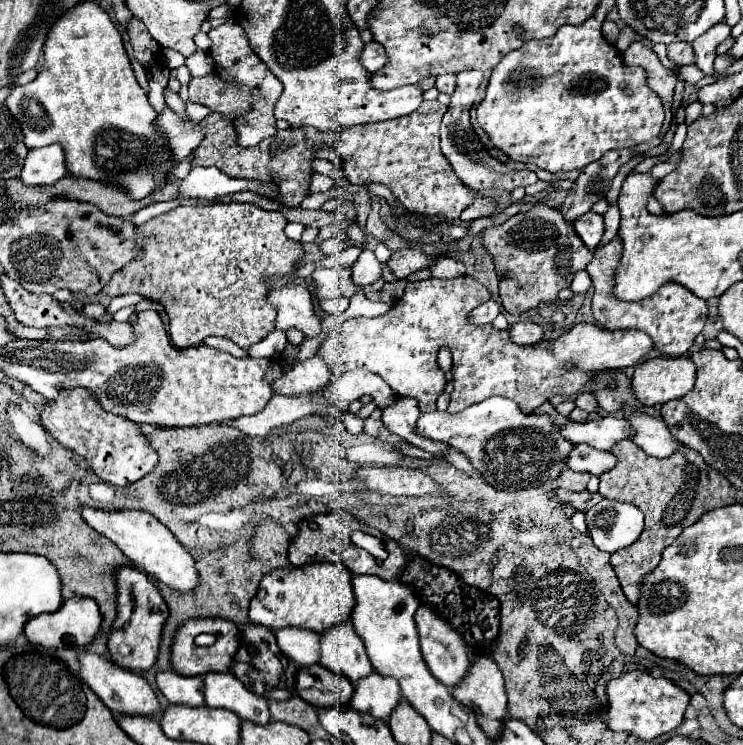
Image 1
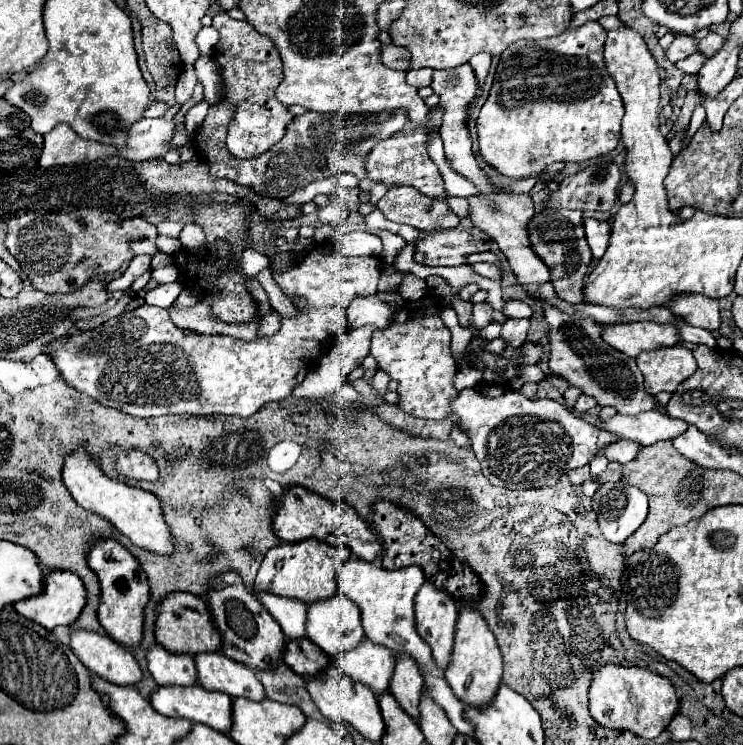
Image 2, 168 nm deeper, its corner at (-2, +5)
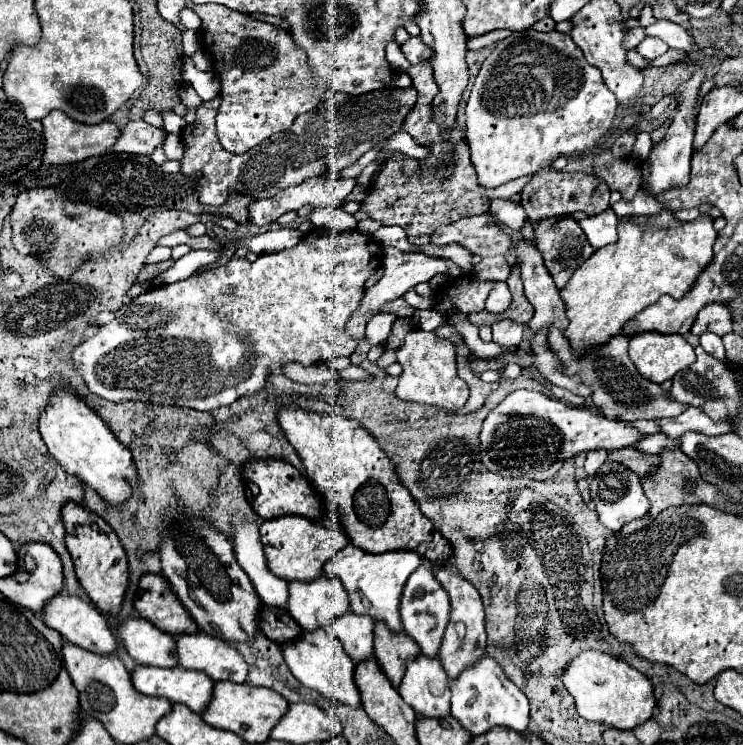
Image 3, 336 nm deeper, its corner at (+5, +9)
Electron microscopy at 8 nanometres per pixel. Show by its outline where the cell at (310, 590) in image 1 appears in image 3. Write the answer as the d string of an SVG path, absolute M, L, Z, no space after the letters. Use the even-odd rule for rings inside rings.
M292 515L264 521L260 525L260 535L262 535L262 545L270 571L286 581L292 579L312 581L320 577L324 565L332 559L332 555L350 543L348 535L338 527L322 525L318 521L310 521L306 517L292 517Z

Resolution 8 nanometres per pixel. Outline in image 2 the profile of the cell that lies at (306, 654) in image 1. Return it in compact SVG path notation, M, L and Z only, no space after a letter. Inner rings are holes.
M261 593L259 601L273 615L273 619L281 625L289 641L305 637L305 627L307 627L307 605L305 603L277 597L273 593Z

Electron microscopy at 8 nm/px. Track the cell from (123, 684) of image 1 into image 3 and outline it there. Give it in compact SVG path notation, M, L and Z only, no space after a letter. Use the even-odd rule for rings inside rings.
M60 591L56 597L52 597L52 601L48 601L48 605L44 605L44 623L56 629L70 643L82 649L88 649L92 653L114 653L116 651L116 637L110 631L104 613L86 595L70 595L66 591Z

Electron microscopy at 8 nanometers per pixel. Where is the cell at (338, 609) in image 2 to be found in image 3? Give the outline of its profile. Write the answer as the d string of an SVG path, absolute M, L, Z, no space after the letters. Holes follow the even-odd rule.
M324 573L314 581L290 581L288 593L288 611L306 631L328 627L336 615L350 609L344 585Z

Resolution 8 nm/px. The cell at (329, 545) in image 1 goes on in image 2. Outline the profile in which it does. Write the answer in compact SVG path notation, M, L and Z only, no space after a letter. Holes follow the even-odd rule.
M291 487L287 489L285 497L277 501L277 511L273 525L275 533L285 543L299 543L305 539L317 539L327 545L345 545L351 549L353 555L359 559L373 563L383 553L383 543L377 537L377 533L357 515L357 511L343 501L333 501L321 495L315 495L303 487Z

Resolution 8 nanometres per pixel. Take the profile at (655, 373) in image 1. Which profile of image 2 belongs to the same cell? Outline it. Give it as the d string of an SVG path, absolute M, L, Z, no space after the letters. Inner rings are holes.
M665 347L659 351L641 353L637 357L637 367L645 377L645 389L651 395L661 391L673 393L681 381L695 373L697 363L687 347Z

